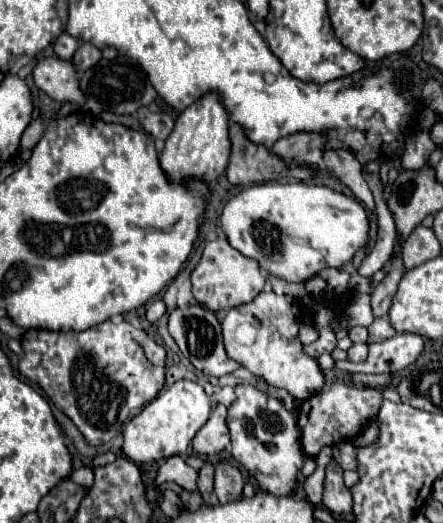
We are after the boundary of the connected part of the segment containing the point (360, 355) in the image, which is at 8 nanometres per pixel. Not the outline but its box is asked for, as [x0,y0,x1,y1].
[348,343,367,363]

